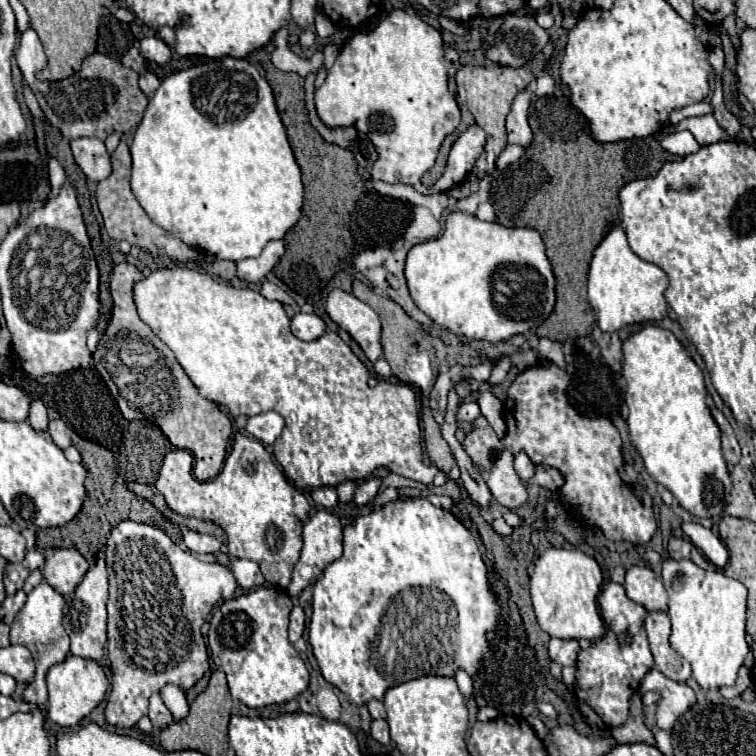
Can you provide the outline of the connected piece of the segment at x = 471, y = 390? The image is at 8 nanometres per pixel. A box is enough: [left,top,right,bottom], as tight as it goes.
[455,377,481,401]

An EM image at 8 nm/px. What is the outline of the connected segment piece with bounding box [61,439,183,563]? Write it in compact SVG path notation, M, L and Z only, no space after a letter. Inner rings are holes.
M77 439L75 447L81 453L83 466L87 470L87 479L85 479L85 489L87 489L87 497L83 503L81 511L77 513L77 517L73 521L69 521L67 525L61 527L61 535L65 541L65 547L73 547L79 549L79 553L83 553L83 557L87 557L89 563L93 563L99 557L99 551L105 547L105 541L109 537L112 528L117 523L131 519L137 523L147 523L153 527L163 529L173 543L181 543L183 535L179 531L179 527L175 523L171 523L169 519L165 519L147 499L137 497L135 493L131 493L127 487L119 487L117 483L117 471L115 471L115 461L113 461L113 453L101 445L85 439ZM95 463L95 467L93 467Z

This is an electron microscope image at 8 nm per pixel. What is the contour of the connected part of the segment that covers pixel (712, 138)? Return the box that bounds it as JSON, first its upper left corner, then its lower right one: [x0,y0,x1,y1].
[657,115,733,145]

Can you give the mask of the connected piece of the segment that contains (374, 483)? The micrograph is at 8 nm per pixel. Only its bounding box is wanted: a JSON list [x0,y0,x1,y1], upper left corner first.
[353,477,382,506]

